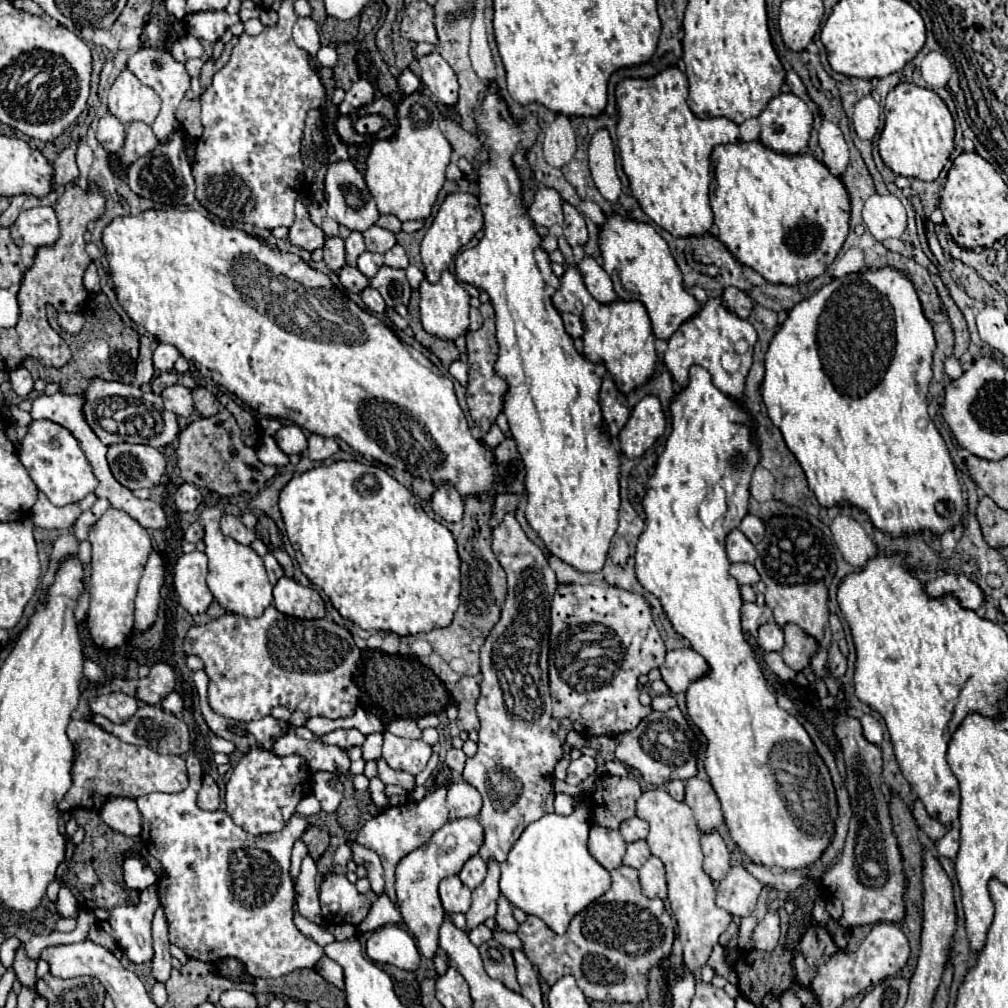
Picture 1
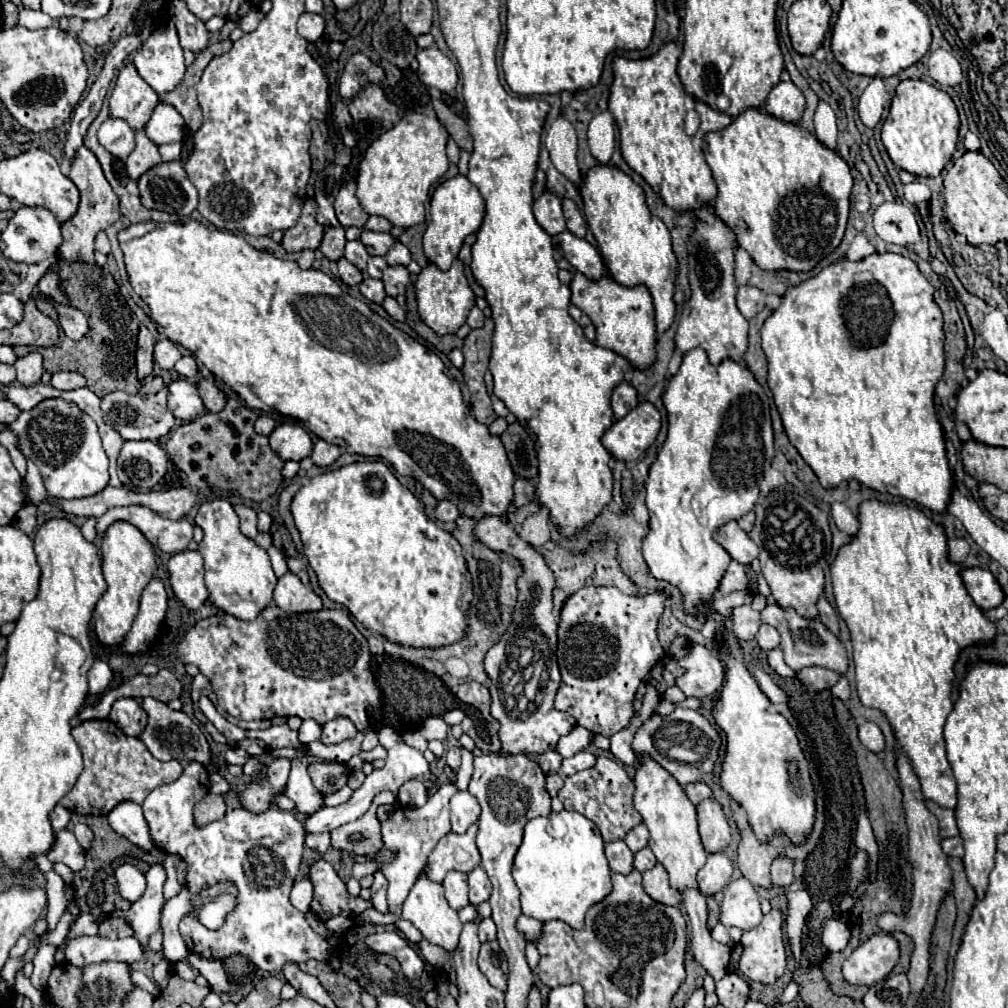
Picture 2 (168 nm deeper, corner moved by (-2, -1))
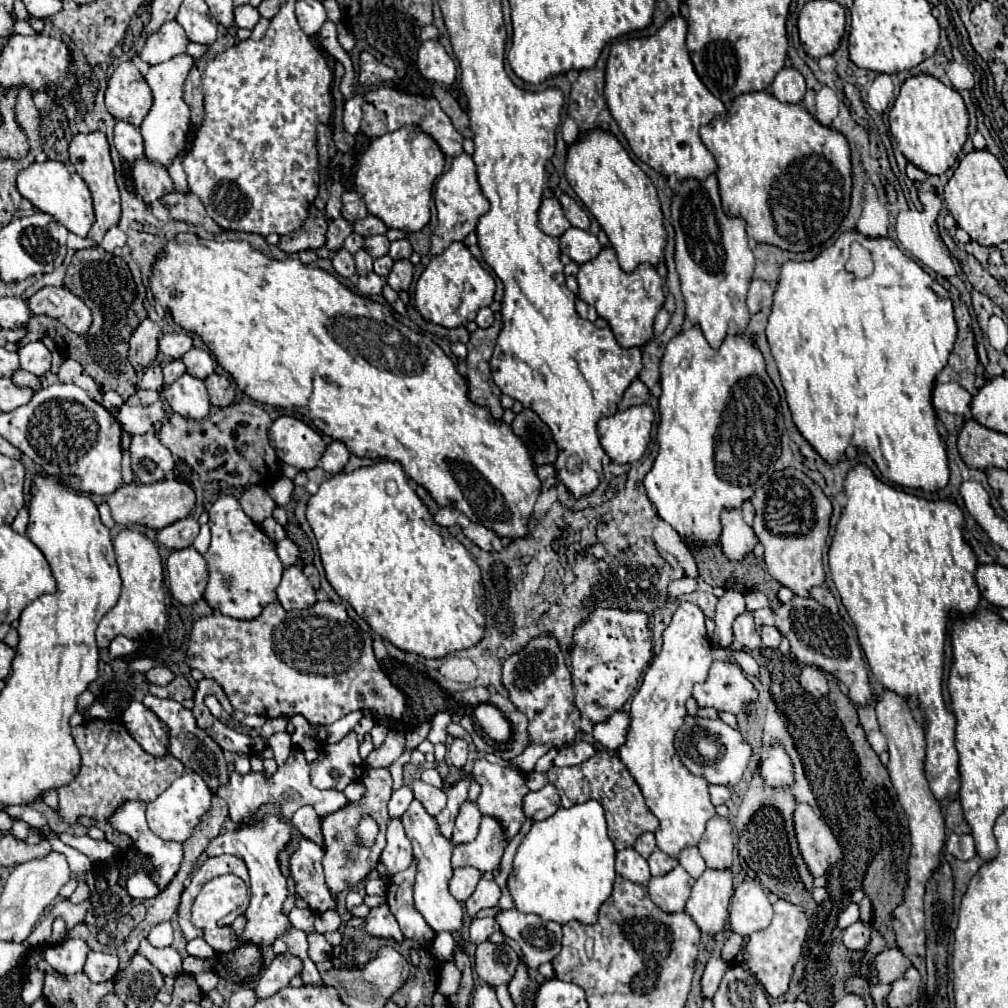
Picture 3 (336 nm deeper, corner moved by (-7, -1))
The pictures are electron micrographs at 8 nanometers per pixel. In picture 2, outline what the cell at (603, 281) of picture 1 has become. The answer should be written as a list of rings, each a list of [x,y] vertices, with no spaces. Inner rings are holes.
[[[562,232],[562,234],[554,236],[554,244],[558,246],[560,254],[578,272],[582,272],[586,278],[590,278],[590,280],[596,282],[596,280],[600,280],[606,274],[606,268],[604,268],[600,252],[592,244],[588,244],[586,240],[576,238],[570,232]]]

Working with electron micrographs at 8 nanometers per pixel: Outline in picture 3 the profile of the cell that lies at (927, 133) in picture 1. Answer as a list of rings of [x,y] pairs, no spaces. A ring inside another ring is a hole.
[[[917,74],[903,82],[899,96],[889,112],[891,134],[903,156],[927,174],[945,174],[957,160],[967,140],[967,106],[957,90],[945,86],[929,74]]]

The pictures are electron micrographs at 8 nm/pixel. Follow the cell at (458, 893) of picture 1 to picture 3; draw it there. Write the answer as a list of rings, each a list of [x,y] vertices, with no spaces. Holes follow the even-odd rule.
[[[473,866],[457,868],[453,872],[451,882],[449,882],[449,892],[453,894],[455,900],[465,902],[473,894],[473,890],[475,890],[479,880],[481,880],[481,872],[477,868],[473,868]]]

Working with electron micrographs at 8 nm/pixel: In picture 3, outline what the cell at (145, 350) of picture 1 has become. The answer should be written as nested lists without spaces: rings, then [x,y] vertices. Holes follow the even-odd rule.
[[[145,318],[129,338],[129,362],[133,364],[135,372],[143,372],[157,356],[157,340],[161,328],[151,318]]]

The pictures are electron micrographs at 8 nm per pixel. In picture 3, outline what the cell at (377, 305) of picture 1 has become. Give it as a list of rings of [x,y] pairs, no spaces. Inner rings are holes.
[[[375,272],[367,274],[367,276],[361,276],[359,282],[357,282],[357,290],[365,296],[373,296],[373,294],[381,294],[381,288],[385,286],[385,278],[383,276],[377,276]]]

